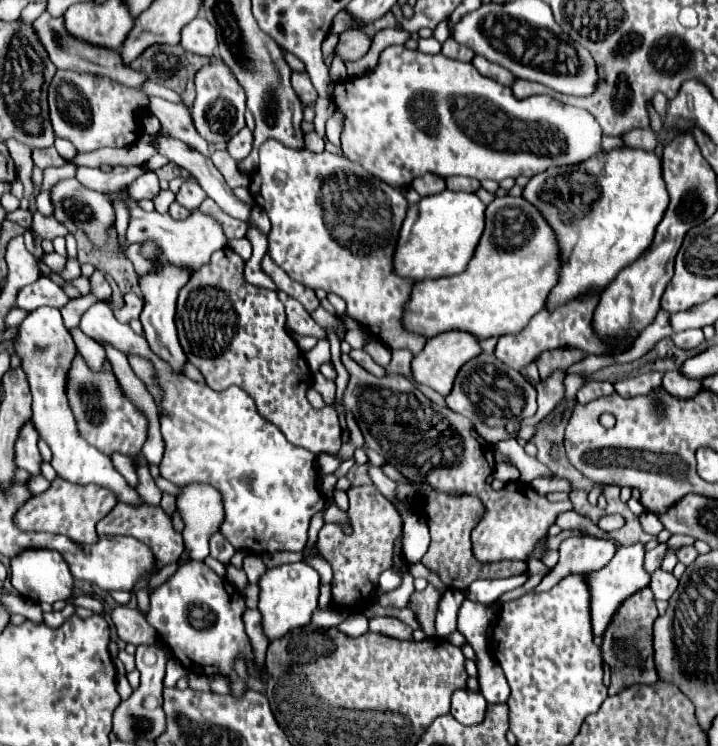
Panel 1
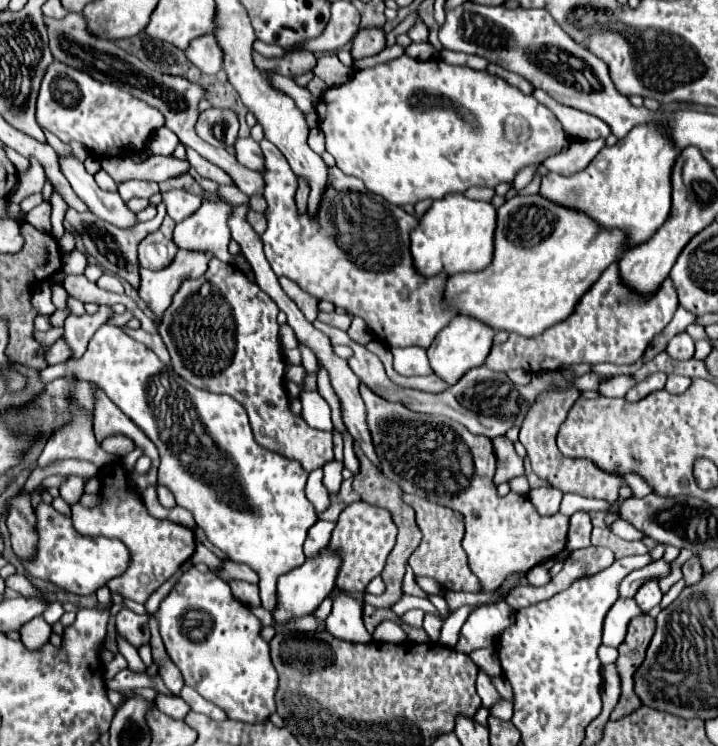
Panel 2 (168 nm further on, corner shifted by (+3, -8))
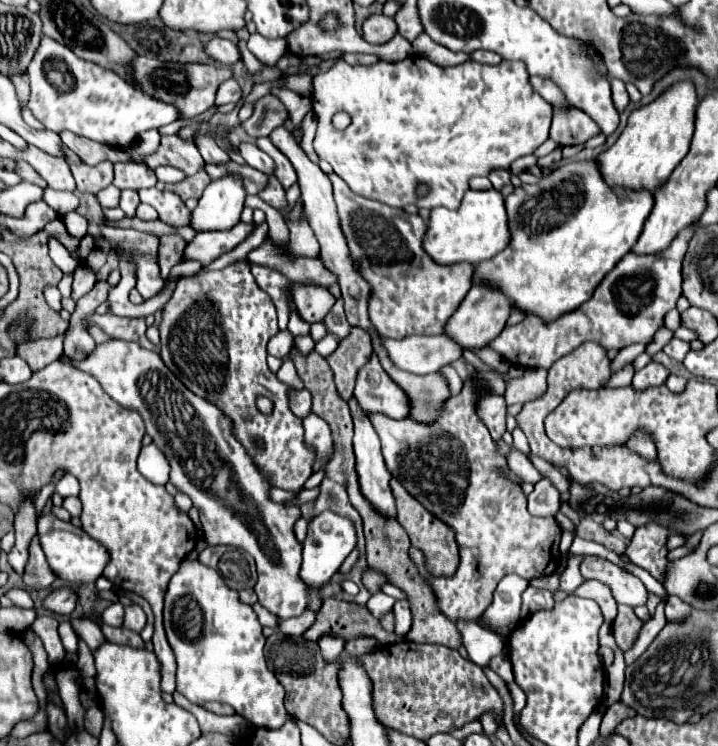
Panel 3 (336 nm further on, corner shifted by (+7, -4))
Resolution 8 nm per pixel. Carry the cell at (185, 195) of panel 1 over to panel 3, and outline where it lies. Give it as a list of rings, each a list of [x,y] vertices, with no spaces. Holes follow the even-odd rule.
[[[157,187],[139,189],[141,203],[149,203],[159,213],[159,219],[171,227],[185,227],[191,221],[191,211],[173,191],[159,191]]]

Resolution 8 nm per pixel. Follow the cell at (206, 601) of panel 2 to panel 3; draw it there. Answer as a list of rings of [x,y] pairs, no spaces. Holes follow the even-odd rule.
[[[185,559],[181,563],[181,569],[169,581],[163,615],[167,641],[177,657],[177,691],[183,693],[191,703],[227,703],[235,707],[235,711],[243,715],[247,721],[251,721],[255,727],[265,729],[277,729],[283,723],[293,721],[293,715],[289,715],[283,707],[285,689],[267,669],[263,655],[265,637],[261,633],[261,623],[257,621],[255,611],[251,609],[251,605],[239,601],[237,591],[229,589],[215,569],[199,563],[199,559]]]

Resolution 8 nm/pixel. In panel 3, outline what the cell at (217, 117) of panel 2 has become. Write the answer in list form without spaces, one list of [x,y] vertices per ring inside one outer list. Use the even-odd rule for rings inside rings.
[[[209,135],[199,137],[197,147],[201,151],[201,157],[203,157],[205,165],[209,165],[209,163],[227,163],[229,161],[227,151],[221,145],[217,145]]]

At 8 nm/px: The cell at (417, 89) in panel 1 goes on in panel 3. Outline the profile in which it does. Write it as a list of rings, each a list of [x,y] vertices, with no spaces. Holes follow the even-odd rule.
[[[411,55],[411,57],[407,57],[403,61],[397,61],[397,63],[377,61],[375,65],[365,67],[365,65],[349,65],[349,63],[345,63],[343,57],[339,57],[329,71],[317,73],[313,77],[311,101],[313,101],[313,111],[317,115],[317,121],[319,121],[317,135],[315,135],[315,141],[313,141],[315,153],[319,155],[319,159],[325,159],[333,167],[333,171],[351,187],[353,193],[363,195],[363,197],[373,199],[373,201],[381,201],[381,203],[385,203],[389,207],[395,207],[395,209],[403,209],[407,205],[417,205],[419,209],[421,207],[425,207],[425,209],[435,209],[435,207],[457,209],[461,205],[461,199],[463,199],[465,191],[469,189],[471,177],[489,175],[489,171],[493,171],[493,169],[509,169],[509,165],[515,159],[533,153],[549,137],[549,127],[551,127],[551,117],[553,117],[553,107],[543,97],[539,97],[539,93],[531,87],[529,73],[527,73],[527,67],[525,67],[523,61],[501,61],[495,67],[481,65],[477,61],[465,61],[465,63],[455,65],[455,67],[441,67],[441,65],[431,63],[425,57]],[[339,111],[345,111],[345,113],[351,115],[351,125],[343,131],[337,131],[331,123],[331,117]],[[417,183],[427,183],[431,187],[431,191],[425,197],[417,197],[417,193],[415,193]]]

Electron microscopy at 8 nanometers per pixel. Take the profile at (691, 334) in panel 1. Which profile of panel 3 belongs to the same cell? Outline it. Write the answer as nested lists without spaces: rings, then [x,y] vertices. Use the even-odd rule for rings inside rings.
[[[673,337],[665,347],[663,347],[663,351],[671,357],[671,359],[677,359],[677,361],[683,361],[685,359],[685,355],[689,353],[689,343],[685,343],[685,341],[681,341],[681,339],[677,339],[677,337]]]

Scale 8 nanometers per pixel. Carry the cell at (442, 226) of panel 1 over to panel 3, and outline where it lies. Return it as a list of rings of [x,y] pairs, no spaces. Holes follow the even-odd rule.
[[[469,189],[459,209],[455,211],[443,207],[433,209],[423,245],[425,251],[433,257],[433,261],[445,265],[461,263],[461,261],[477,265],[481,261],[493,259],[509,245],[509,225],[507,225],[503,195],[497,189],[487,189],[487,191]]]

